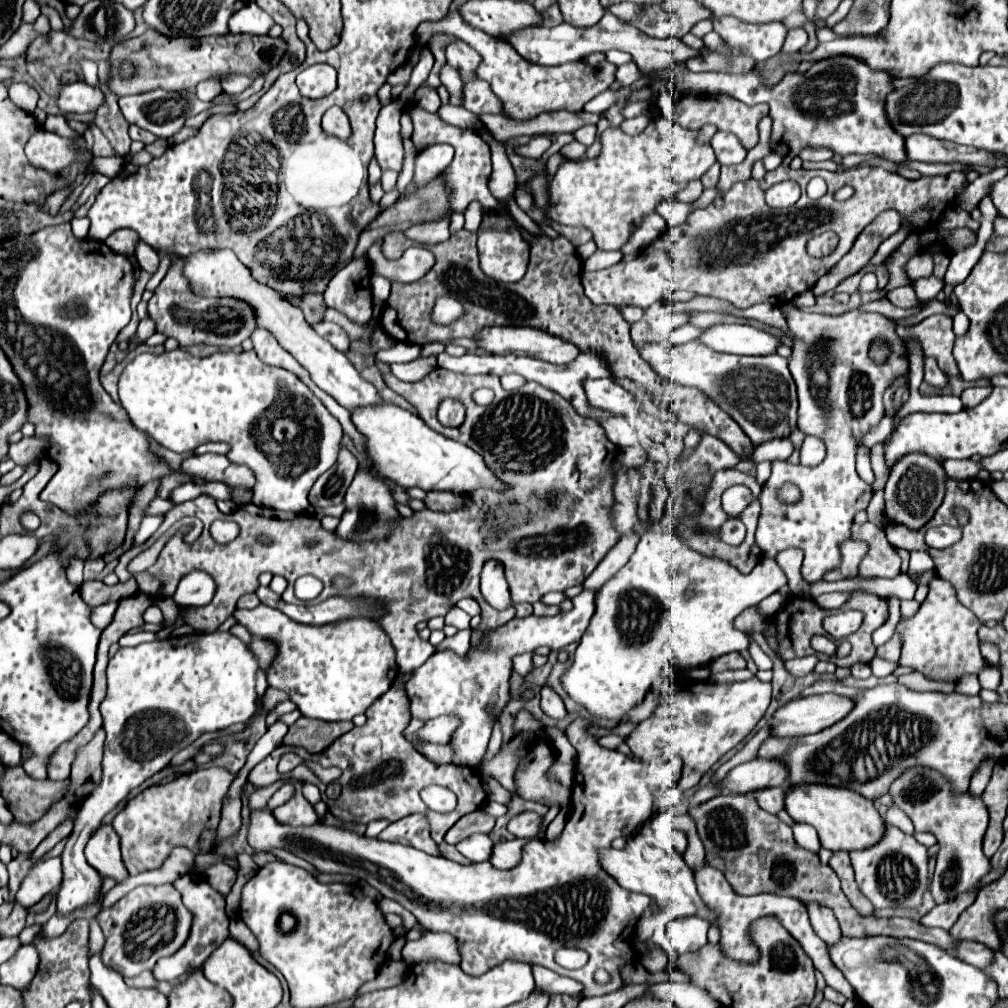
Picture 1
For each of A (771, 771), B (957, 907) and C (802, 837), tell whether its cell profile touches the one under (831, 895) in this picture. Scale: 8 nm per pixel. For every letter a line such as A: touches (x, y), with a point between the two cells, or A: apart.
A: touches (736, 793)
B: touches (933, 926)
C: touches (800, 845)

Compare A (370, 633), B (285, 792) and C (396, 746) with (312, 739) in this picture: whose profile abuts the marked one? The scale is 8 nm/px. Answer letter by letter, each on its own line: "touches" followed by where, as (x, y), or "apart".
A: touches (325, 720)
B: apart
C: touches (319, 751)

